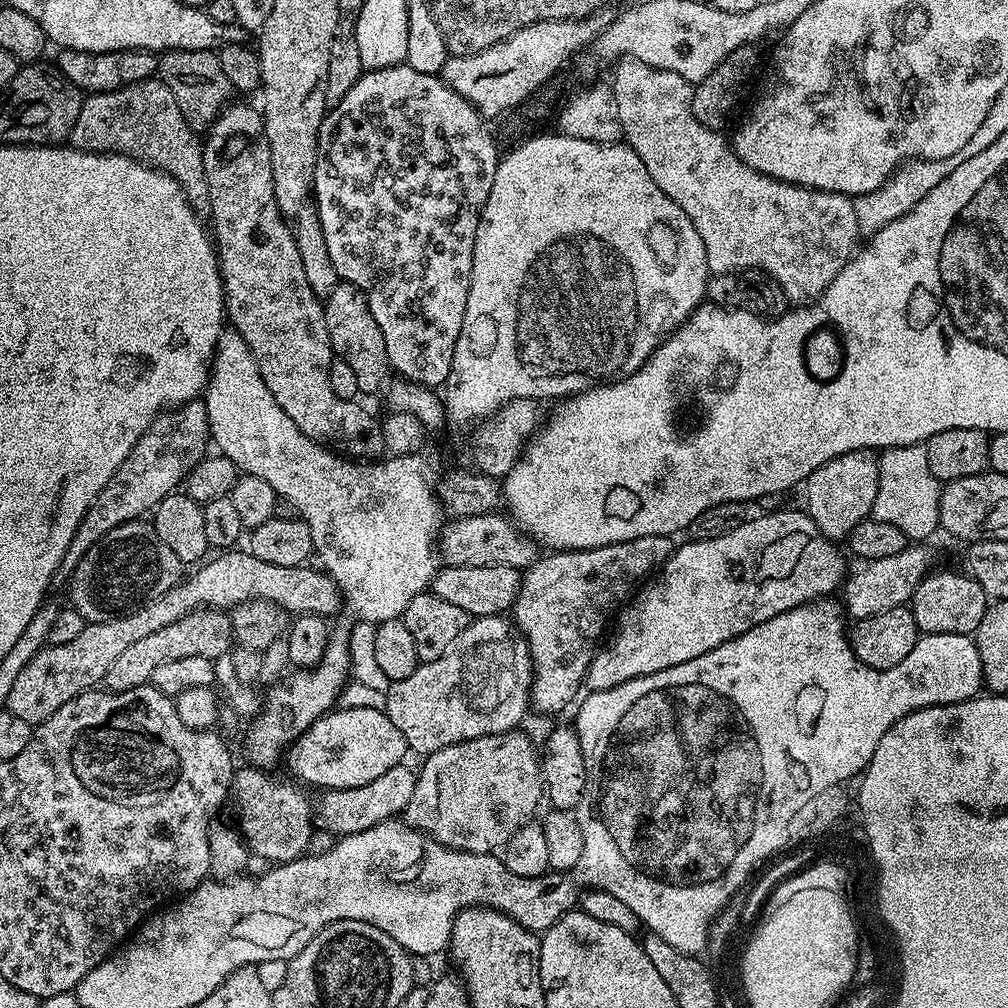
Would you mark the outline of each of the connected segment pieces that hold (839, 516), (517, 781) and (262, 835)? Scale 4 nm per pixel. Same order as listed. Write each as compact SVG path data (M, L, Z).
M863 448L850 454L842 454L814 470L808 476L802 491L808 499L806 511L818 526L822 535L833 542L843 541L858 526L858 522L869 519L878 494L880 462L875 451Z
M520 730L458 742L427 753L425 760L428 761L418 768L414 798L410 798L406 820L445 848L487 857L487 852L503 849L510 837L535 817L532 815L540 800L542 804L542 760L537 745L535 748Z
M247 766L248 768L237 767L232 773L232 787L230 789L231 799L236 799L240 807L240 824L238 831L244 838L245 844L251 855L266 858L272 865L289 864L292 860L299 860L301 856L309 851L308 843L312 840L312 816L314 820L314 804L303 792L303 787L295 788L292 784L283 784L271 776L271 771L263 767Z

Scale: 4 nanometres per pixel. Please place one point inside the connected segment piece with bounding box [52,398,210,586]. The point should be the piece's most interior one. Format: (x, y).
(177, 439)

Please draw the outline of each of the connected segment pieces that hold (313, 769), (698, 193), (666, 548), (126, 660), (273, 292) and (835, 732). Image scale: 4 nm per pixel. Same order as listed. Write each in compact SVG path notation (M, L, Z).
M339 707L337 710L324 713L316 720L308 731L297 736L286 752L288 764L293 772L305 785L317 784L320 790L335 790L338 788L357 788L372 784L374 778L382 778L386 770L394 770L405 763L404 755L409 755L410 749L406 738L402 738L402 730L390 722L387 712L372 709L348 709Z
M627 58L621 59L615 65L615 68L616 73L612 76L610 87L614 94L614 102L618 106L618 122L620 123L620 131L623 139L626 141L628 147L634 150L634 154L638 154L638 158L642 158L642 166L646 166L650 178L654 178L654 182L658 182L658 190L666 193L686 214L686 218L690 218L690 222L694 222L694 230L698 234L698 238L702 238L702 246L706 246L709 273L723 274L725 272L737 273L741 270L755 270L757 273L767 276L769 280L776 281L789 301L819 301L820 295L830 286L830 282L834 282L836 275L852 259L858 248L856 240L859 241L861 239L858 217L854 215L854 206L852 205L853 197L843 196L837 192L818 190L817 188L804 188L800 184L775 180L758 170L754 170L750 166L746 166L746 162L742 162L738 158L736 151L732 149L731 143L725 137L724 140L720 137L721 133L717 129L702 126L698 122L698 118L694 118L694 114L692 113L693 85L689 84L688 81L681 78L678 74L674 74L670 70L651 68L642 62Z
M643 536L621 544L607 544L601 548L558 550L548 555L548 558L541 557L523 573L520 593L510 609L510 616L521 637L528 641L528 653L532 656L530 704L535 711L537 708L540 712L560 712L572 699L575 701L581 695L580 684L582 688L590 662L609 627L610 618L617 615L618 609L633 595L637 585L651 577L673 551L673 537Z
M195 608L193 612L187 612L185 616L178 618L178 622L170 622L170 626L162 626L162 630L154 630L154 634L134 642L134 646L126 646L126 650L122 650L122 654L118 654L118 659L110 665L110 670L106 670L102 684L107 691L125 692L149 683L154 670L158 670L158 666L162 666L162 662L170 662L174 658L194 658L195 656L214 662L220 656L229 655L233 644L232 617L227 611L218 608Z
M229 103L212 121L203 137L207 211L212 212L210 228L220 258L220 277L224 279L226 320L236 333L243 336L246 346L256 359L264 385L274 394L274 402L286 410L286 415L306 438L325 446L341 444L348 458L376 458L385 451L384 429L356 400L343 400L330 386L330 370L334 353L326 330L321 297L310 290L302 258L298 255L293 225L278 210L274 198L274 170L270 170L270 146L264 133L264 118L259 107Z
M821 598L794 610L786 610L786 614L778 614L770 618L770 622L754 626L746 630L746 634L736 636L730 642L690 662L627 680L610 690L589 691L588 697L585 695L579 701L581 704L576 712L574 727L580 739L582 754L586 758L588 817L585 815L580 822L584 845L582 858L574 869L574 877L578 883L585 884L585 889L614 894L614 898L619 898L624 905L630 906L630 910L634 910L641 925L645 929L648 927L647 931L651 935L662 938L662 942L670 942L674 950L700 954L707 949L708 929L712 920L727 905L728 900L749 883L748 875L752 871L755 873L769 859L768 848L776 851L776 844L784 837L784 816L792 816L793 810L808 808L814 796L821 794L827 787L843 785L859 777L874 758L874 750L878 750L878 742L882 742L890 726L923 708L957 704L981 695L984 675L976 641L972 636L933 632L921 635L914 650L910 650L910 654L906 654L898 666L879 672L877 668L863 664L854 654L846 624L844 628L845 617L841 605L834 601L832 598Z

